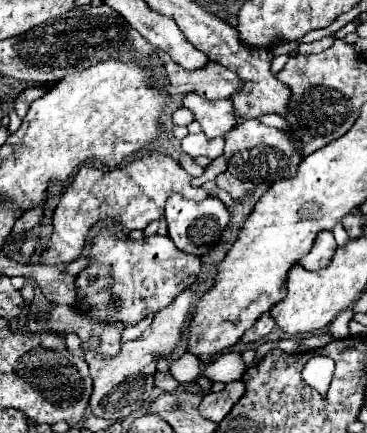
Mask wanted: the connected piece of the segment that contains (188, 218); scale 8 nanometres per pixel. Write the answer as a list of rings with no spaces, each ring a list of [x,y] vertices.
[[[172,194],[166,200],[168,236],[172,238],[176,248],[180,248],[182,252],[200,256],[200,258],[206,256],[220,242],[220,238],[228,226],[228,220],[230,220],[230,214],[228,214],[226,206],[214,196],[208,196],[202,202],[196,202],[196,200],[184,198],[182,194]]]

